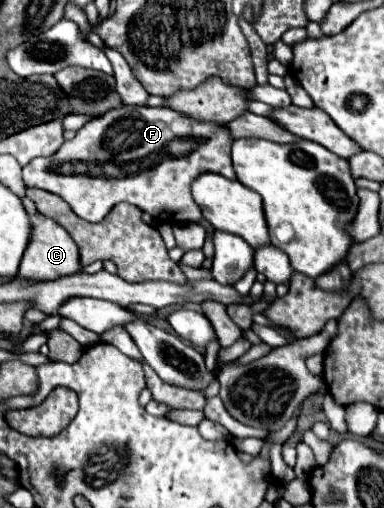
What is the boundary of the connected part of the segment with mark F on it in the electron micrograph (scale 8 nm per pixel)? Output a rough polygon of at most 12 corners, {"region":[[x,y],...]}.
{"region":[[171,108],[87,122],[27,186],[101,222],[129,202],[207,228],[203,172],[235,178],[231,134]]}

